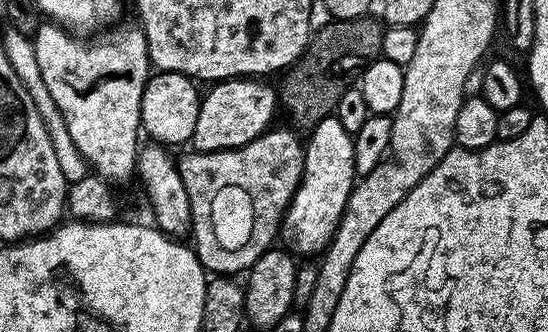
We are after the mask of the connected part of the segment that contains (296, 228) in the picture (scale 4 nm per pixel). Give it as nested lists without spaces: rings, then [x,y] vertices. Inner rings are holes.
[[[334,117],[324,119],[311,128],[309,135],[312,136],[306,139],[304,175],[284,210],[284,220],[278,232],[279,242],[284,242],[281,244],[296,257],[316,257],[328,248],[357,178],[352,136],[342,129],[342,121]]]

